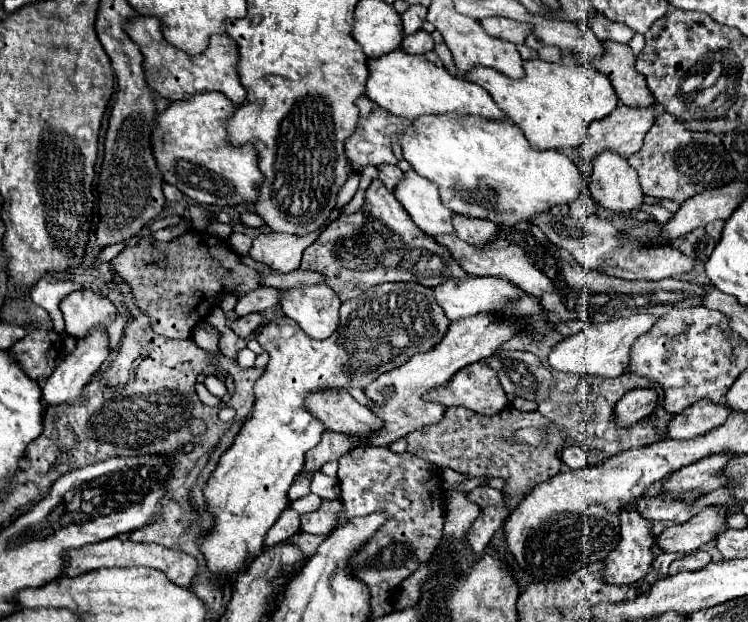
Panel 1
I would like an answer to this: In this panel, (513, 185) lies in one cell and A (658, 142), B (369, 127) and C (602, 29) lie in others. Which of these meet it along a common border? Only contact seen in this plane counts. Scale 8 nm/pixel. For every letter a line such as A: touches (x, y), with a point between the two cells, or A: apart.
A: apart
B: touches (405, 128)
C: apart

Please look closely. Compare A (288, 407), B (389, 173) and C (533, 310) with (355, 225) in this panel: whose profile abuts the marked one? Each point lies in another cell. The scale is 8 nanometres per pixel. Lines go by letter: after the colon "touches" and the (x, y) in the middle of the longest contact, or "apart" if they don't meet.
A: touches (389, 281)
B: touches (384, 185)
C: touches (448, 279)

